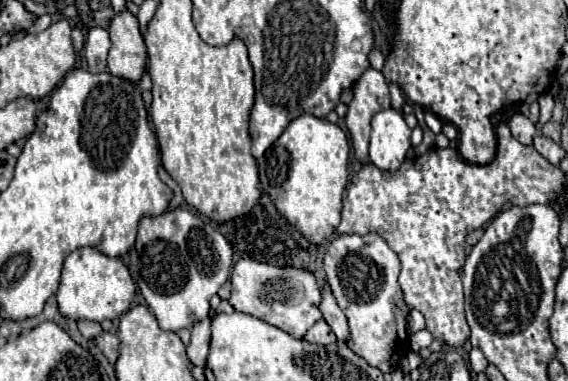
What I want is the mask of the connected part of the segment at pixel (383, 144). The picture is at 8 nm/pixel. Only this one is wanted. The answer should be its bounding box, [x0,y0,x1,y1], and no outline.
[370,107,412,171]

